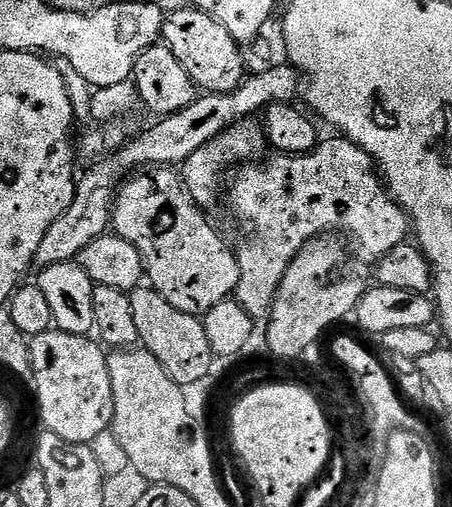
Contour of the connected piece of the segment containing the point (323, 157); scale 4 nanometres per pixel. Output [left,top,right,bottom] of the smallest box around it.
[227,137,411,320]

